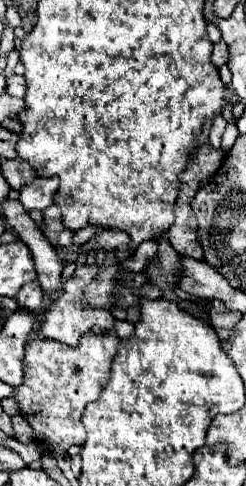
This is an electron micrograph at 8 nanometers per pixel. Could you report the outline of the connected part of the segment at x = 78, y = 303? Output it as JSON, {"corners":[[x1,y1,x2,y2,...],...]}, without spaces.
{"corners":[[92,264,92,266,78,266,74,276,64,284,64,294,48,308,48,312,44,314,44,320,40,324,40,336,42,338,50,338,50,340,58,340,58,342,64,342,64,344,70,344,70,346,76,346,78,344,78,338,92,330,94,326,98,328,106,328,106,330,112,330,116,318,112,316,112,312,108,308,90,308,90,306,84,306,82,304,82,296,84,296,84,288,90,284,90,280,94,280,94,276,98,276,98,264]]}

